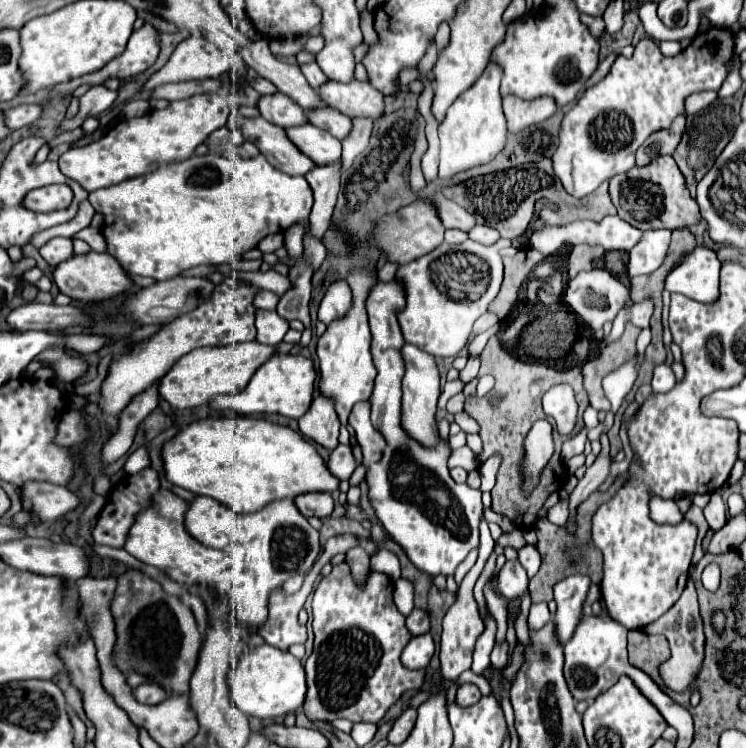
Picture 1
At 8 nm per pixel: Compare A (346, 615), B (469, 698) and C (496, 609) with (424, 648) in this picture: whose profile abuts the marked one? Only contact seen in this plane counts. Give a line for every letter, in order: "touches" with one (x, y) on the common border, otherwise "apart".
A: touches (402, 663)
B: apart
C: apart

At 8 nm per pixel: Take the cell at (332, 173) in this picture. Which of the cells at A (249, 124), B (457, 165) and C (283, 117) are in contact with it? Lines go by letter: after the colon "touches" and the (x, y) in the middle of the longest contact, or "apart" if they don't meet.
A: touches (311, 170)
B: apart
C: apart

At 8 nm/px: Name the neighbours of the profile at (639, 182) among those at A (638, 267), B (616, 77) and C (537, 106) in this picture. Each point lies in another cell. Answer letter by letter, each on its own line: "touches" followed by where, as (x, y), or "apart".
A: touches (658, 228)
B: touches (621, 173)
C: apart

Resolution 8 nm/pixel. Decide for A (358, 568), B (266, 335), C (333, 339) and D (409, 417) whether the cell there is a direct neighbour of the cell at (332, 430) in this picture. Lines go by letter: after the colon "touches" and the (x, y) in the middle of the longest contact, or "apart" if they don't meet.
A: apart
B: apart
C: touches (333, 407)
D: apart

